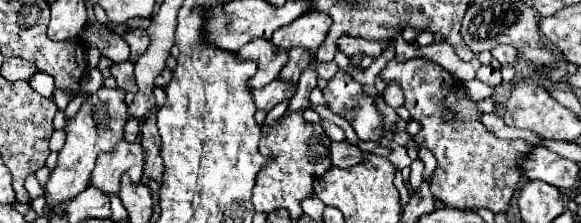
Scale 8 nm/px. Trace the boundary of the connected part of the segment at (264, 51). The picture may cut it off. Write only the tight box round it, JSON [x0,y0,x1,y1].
[238,40,288,88]

